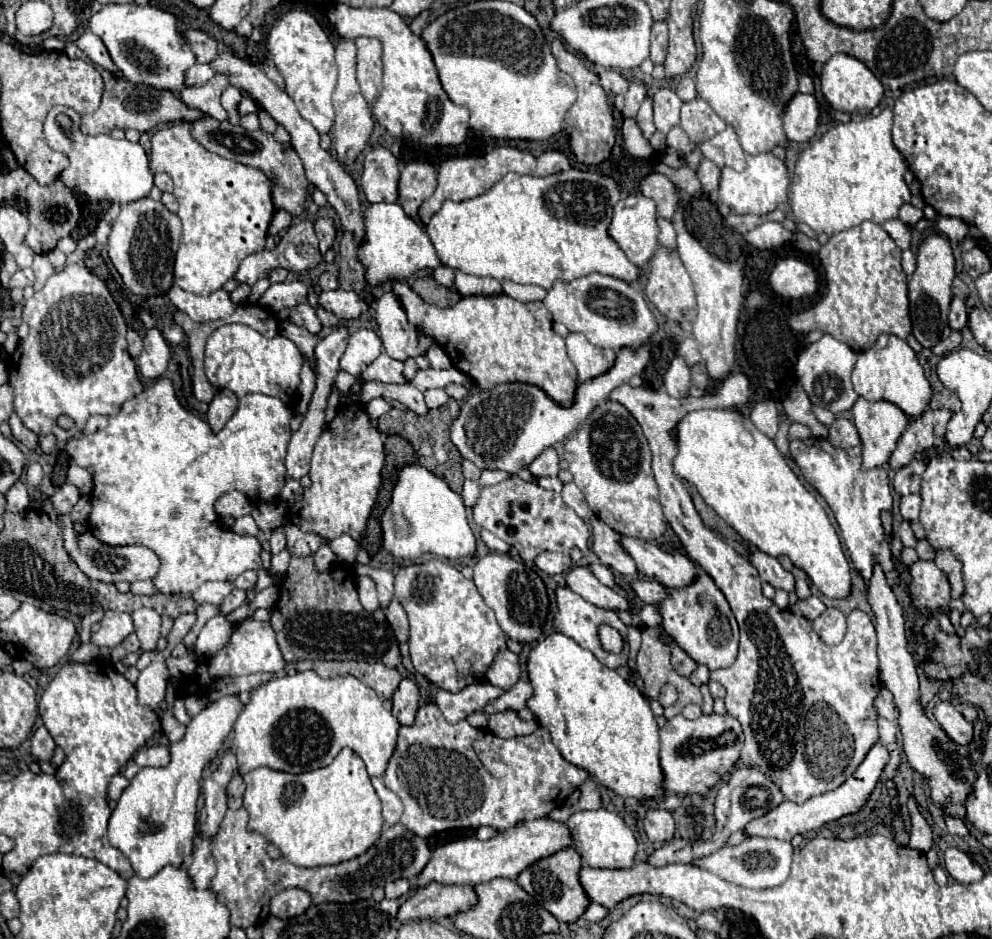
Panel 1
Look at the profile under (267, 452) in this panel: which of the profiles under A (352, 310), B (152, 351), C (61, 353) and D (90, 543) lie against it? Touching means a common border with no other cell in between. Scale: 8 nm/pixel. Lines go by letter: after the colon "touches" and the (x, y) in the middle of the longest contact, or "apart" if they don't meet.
A: apart
B: touches (156, 378)
C: touches (126, 401)
D: touches (129, 544)

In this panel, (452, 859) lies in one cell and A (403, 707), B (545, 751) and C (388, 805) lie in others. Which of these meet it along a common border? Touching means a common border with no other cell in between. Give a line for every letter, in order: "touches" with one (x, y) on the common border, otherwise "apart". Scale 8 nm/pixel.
A: apart
B: touches (523, 821)
C: apart

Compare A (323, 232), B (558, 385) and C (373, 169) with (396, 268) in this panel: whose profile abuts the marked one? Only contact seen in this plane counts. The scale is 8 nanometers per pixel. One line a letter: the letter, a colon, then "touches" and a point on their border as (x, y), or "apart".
A: apart
B: touches (398, 280)
C: touches (381, 201)

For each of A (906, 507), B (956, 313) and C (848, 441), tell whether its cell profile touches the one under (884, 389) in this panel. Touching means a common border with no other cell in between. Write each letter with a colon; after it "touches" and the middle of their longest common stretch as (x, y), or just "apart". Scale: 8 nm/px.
A: apart
B: apart
C: apart

